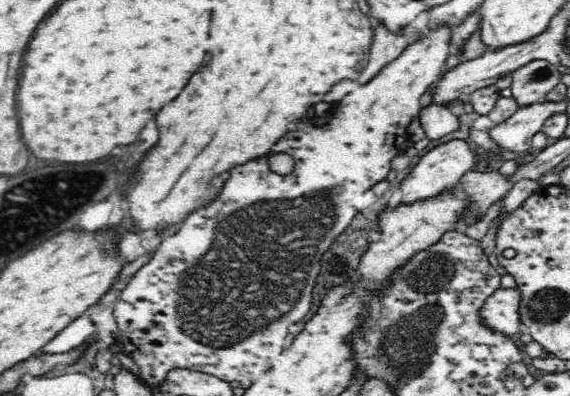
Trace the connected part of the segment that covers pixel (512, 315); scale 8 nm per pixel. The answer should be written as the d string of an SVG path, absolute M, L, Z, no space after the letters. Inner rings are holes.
M502 288L494 291L482 306L479 317L481 323L494 332L511 336L522 328L520 310L520 291L517 288Z

